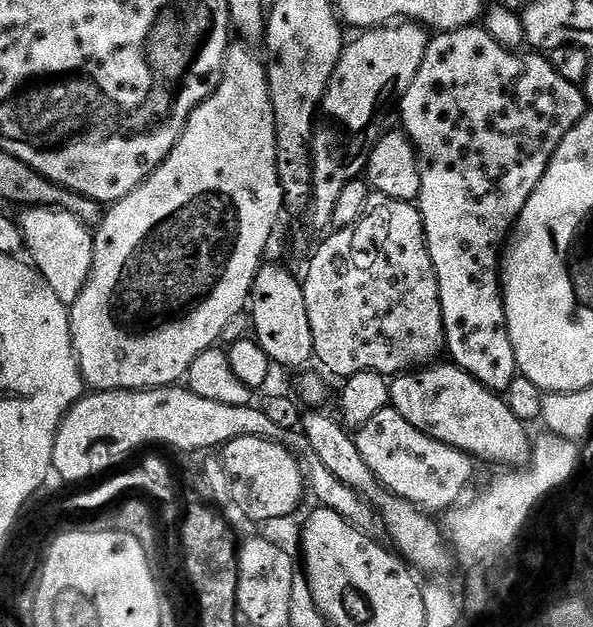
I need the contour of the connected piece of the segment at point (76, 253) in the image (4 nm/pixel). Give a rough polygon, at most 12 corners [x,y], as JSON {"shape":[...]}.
{"shape":[[69,211],[17,221],[31,265],[70,308],[93,264],[92,227]]}

